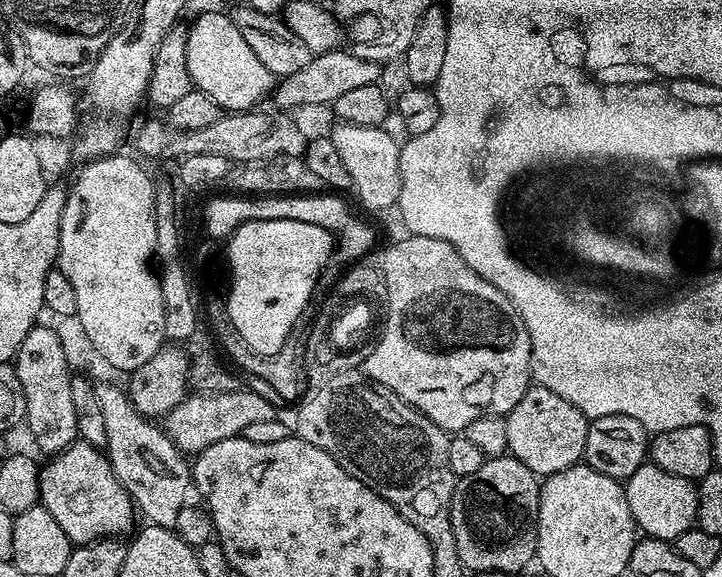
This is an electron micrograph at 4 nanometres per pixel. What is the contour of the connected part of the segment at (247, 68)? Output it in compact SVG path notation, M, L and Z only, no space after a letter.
M204 12L196 21L191 21L188 29L188 45L186 46L186 66L190 70L193 85L199 91L210 94L214 102L218 102L221 109L228 112L247 112L255 109L264 99L271 97L274 92L274 77L262 61L256 57L254 50L246 46L238 26L234 26L231 15L220 12Z

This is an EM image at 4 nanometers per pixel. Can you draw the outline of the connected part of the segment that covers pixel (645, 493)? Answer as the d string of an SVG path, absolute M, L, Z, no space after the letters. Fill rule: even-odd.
M646 462L638 466L638 470L634 470L624 484L624 493L626 502L630 502L630 514L637 529L645 537L675 542L683 532L696 524L697 485L686 478L678 478L678 474L670 474L670 470L662 470L654 463Z

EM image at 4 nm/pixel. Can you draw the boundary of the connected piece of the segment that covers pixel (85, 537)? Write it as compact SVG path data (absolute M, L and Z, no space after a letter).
M77 438L65 452L53 455L49 460L52 461L40 469L39 503L50 510L73 545L120 538L125 535L123 532L133 531L136 516L138 520L137 509L101 449Z

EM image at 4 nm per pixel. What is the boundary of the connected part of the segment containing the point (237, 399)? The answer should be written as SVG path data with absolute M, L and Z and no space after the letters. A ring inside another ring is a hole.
M241 390L230 394L185 395L184 400L166 417L166 431L177 448L185 454L195 454L214 446L214 442L241 435L253 422L270 422L277 419L276 408L260 392Z

